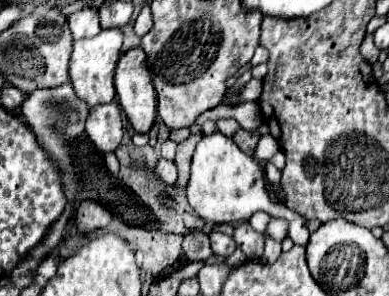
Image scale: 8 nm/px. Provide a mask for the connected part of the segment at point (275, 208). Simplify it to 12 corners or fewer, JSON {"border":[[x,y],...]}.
{"border":[[221,131],[201,137],[187,201],[211,223],[255,211],[288,222],[306,246],[305,217],[269,197],[261,165]]}

